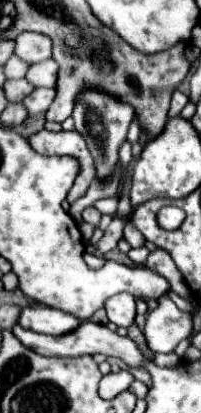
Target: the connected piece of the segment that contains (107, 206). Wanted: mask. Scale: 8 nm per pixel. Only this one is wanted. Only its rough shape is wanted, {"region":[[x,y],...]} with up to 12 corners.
{"region":[[117,196],[100,199],[96,208],[102,214],[117,211]]}

